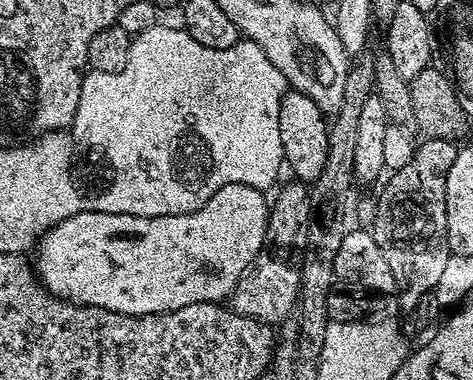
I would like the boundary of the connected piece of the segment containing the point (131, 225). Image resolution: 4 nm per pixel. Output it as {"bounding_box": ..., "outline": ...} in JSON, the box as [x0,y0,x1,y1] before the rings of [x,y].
{"bounding_box":[38,183,268,315],"outline":[[[230,183],[213,193],[205,205],[184,215],[137,217],[100,211],[77,213],[49,228],[38,240],[39,282],[59,299],[126,315],[160,315],[194,303],[219,303],[230,296],[243,272],[255,262],[267,235],[268,212],[261,204],[251,203],[251,195],[252,188]]]}

